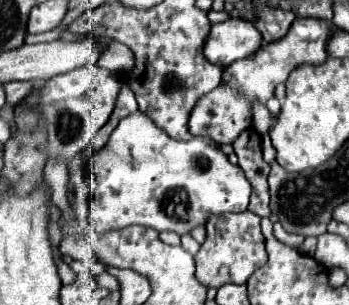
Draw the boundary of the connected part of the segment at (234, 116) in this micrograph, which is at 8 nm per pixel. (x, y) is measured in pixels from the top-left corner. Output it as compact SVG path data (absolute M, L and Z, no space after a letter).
M295 18L287 36L275 42L263 42L263 46L249 58L225 66L221 84L209 94L201 96L189 114L189 132L193 136L209 136L217 144L231 144L237 134L251 126L251 102L265 104L273 98L277 84L285 82L289 72L297 64L319 64L329 58L325 42L333 32L333 24L317 22L313 18Z

